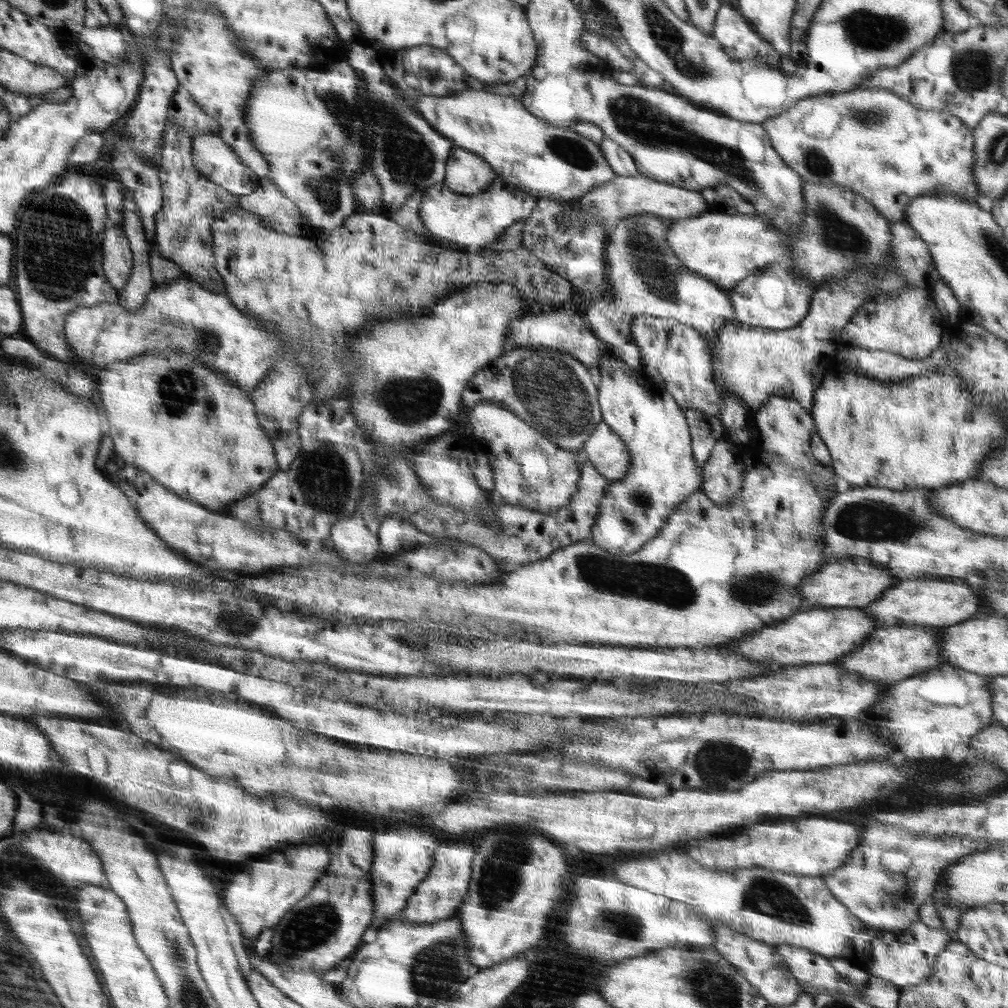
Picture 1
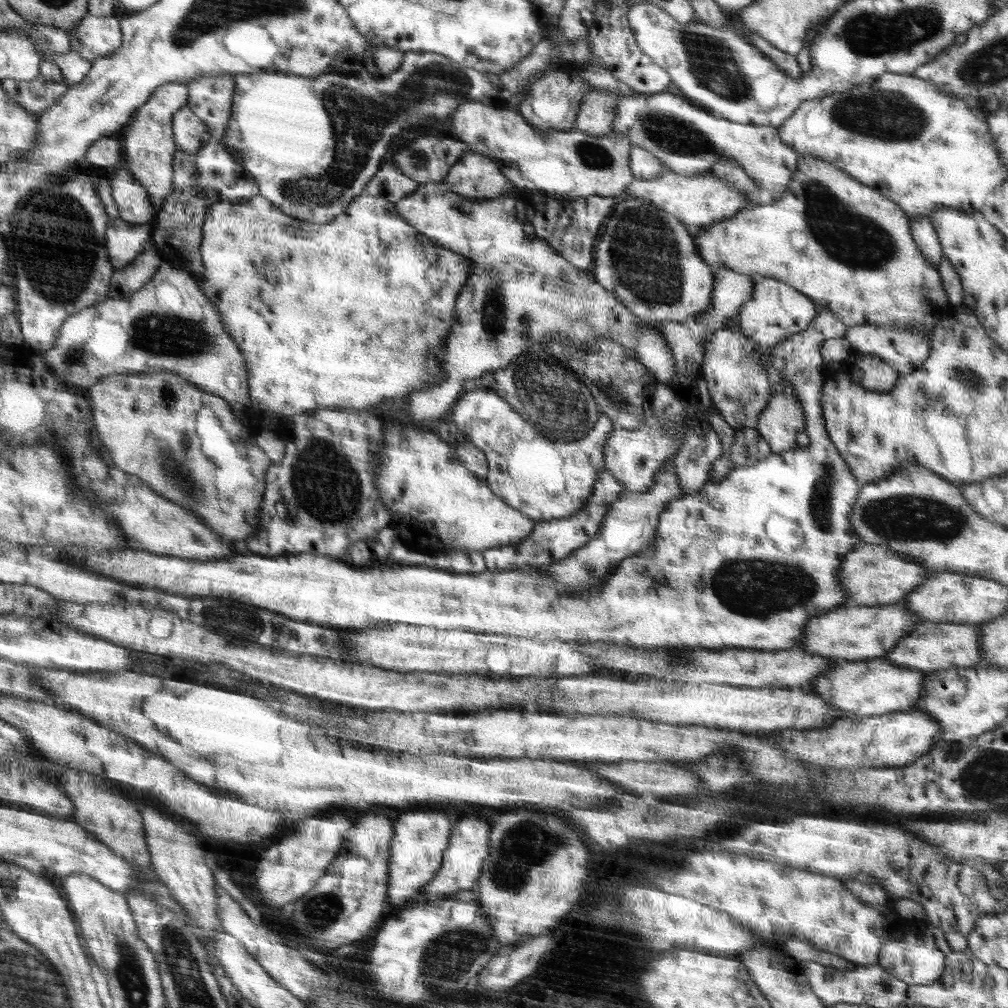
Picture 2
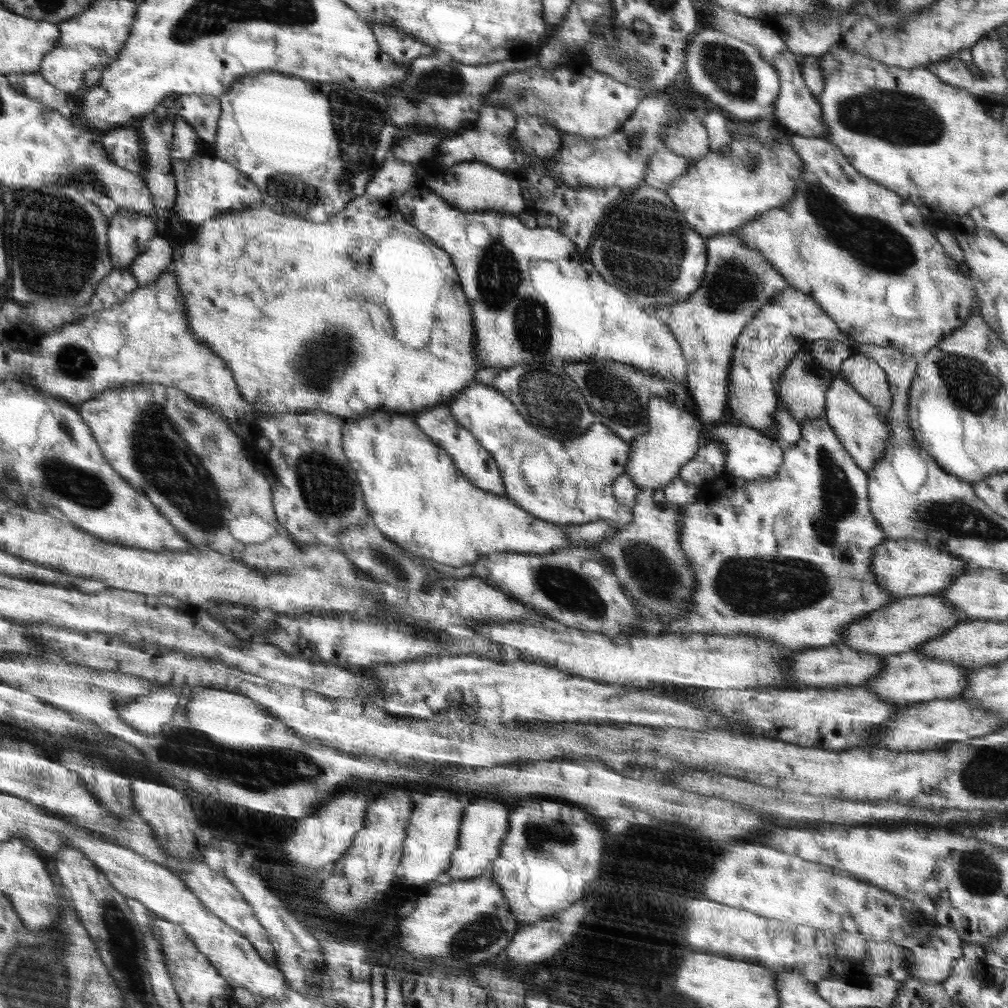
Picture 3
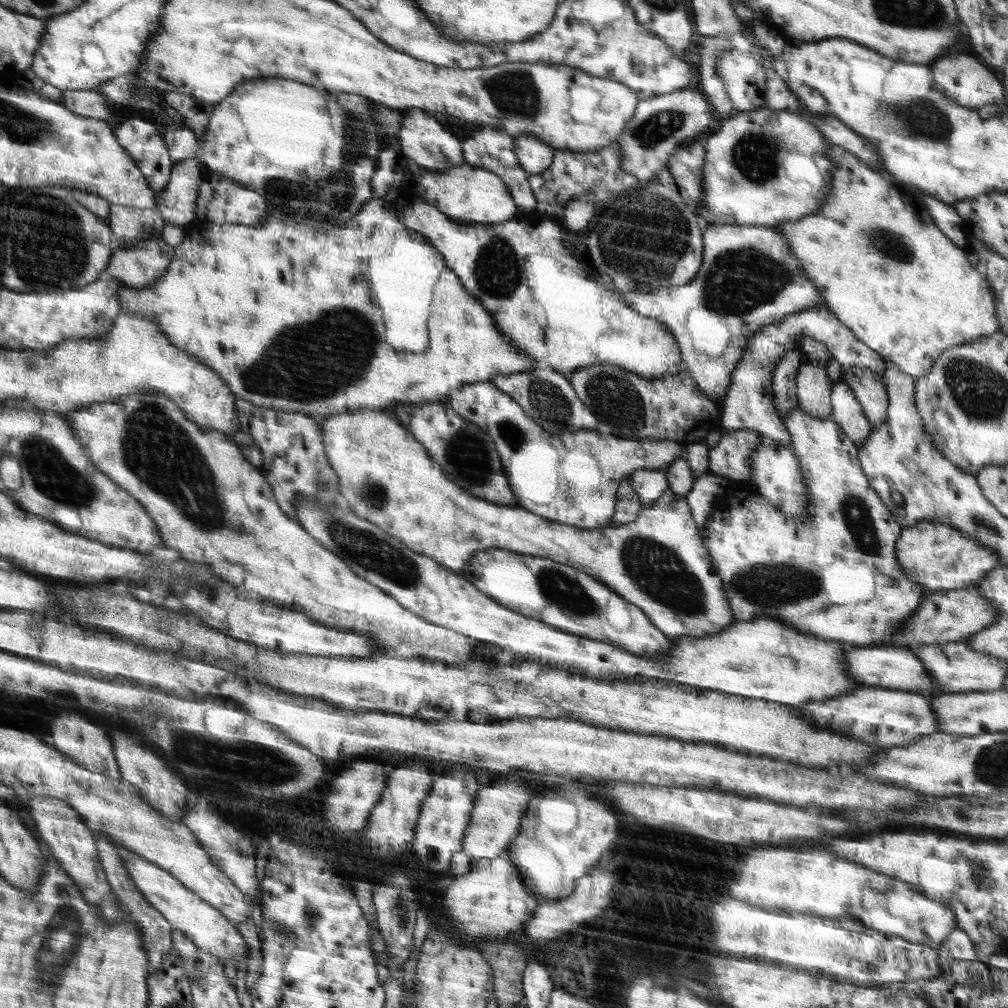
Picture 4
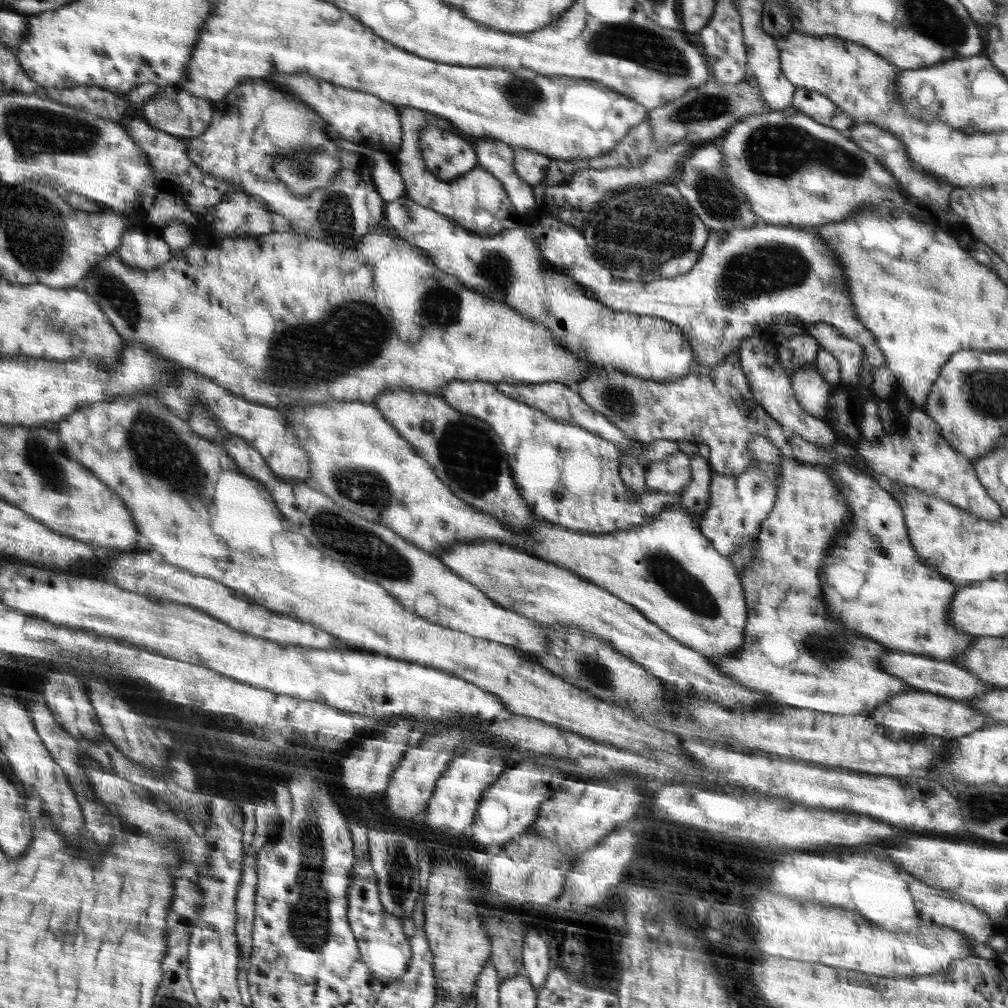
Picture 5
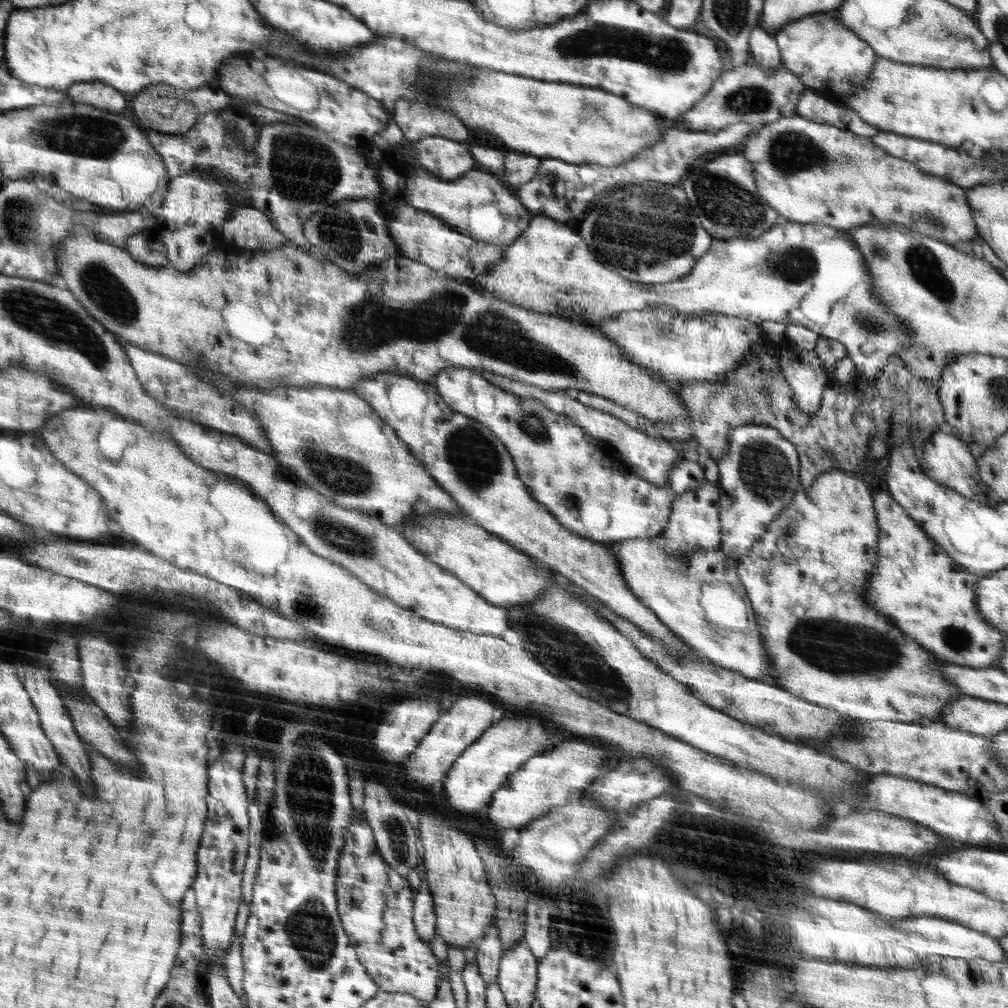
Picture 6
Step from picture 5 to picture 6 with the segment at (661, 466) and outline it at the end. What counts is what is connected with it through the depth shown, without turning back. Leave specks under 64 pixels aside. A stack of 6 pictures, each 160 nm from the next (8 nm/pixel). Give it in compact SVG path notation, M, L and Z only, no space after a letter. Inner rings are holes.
M682 459L669 470L669 488L672 494L682 494L700 488L705 480L705 472L696 460Z

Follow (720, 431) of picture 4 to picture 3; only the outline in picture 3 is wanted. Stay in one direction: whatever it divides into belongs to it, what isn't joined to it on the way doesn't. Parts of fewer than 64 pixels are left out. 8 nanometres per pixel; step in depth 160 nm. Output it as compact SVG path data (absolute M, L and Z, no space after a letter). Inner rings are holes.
M602 359L566 362L564 365L570 380L574 380L574 384L581 389L582 396L585 396L585 403L593 412L596 421L604 423L616 436L626 441L643 435L648 430L647 406L652 397L668 399L668 402L676 405L679 410L698 416L695 400L688 385L678 384L675 380L668 380L652 371L643 371L624 363Z

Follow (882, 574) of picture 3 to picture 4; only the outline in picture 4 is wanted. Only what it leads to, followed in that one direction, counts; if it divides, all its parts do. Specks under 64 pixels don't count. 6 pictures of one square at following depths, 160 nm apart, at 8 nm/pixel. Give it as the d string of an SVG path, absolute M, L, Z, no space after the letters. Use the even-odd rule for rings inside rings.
M923 520L903 529L897 543L897 563L910 580L929 588L934 593L962 589L985 577L986 573L1002 566L1001 558L993 548L983 546L975 538L962 534L951 524L941 520Z

